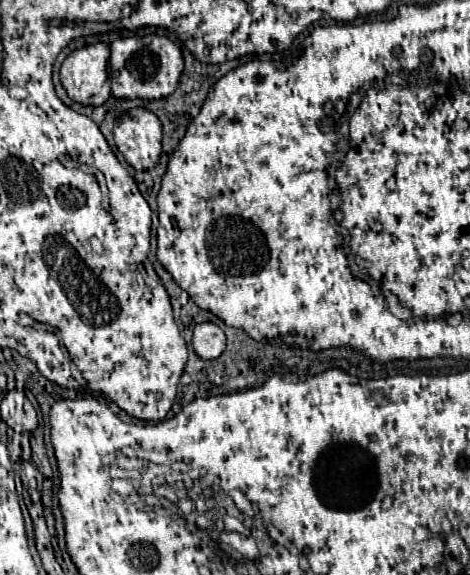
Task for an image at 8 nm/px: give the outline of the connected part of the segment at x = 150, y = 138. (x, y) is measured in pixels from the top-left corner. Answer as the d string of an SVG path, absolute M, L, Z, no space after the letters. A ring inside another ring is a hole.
M147 108L129 110L113 128L117 150L135 170L153 168L161 154L161 124Z

